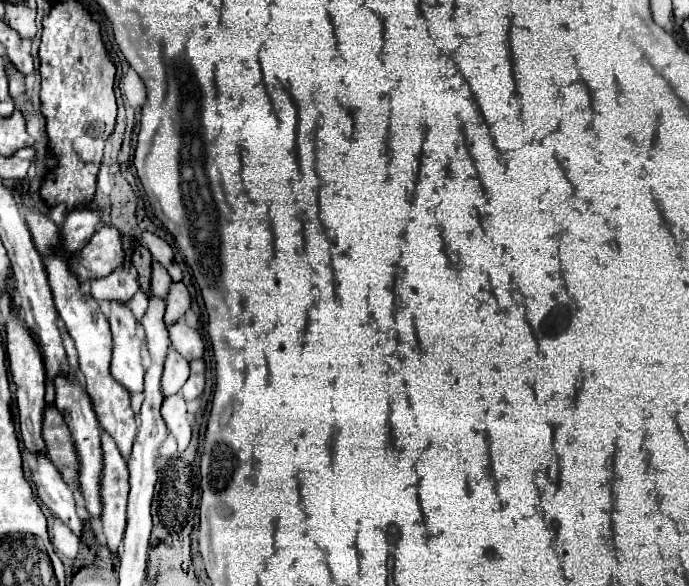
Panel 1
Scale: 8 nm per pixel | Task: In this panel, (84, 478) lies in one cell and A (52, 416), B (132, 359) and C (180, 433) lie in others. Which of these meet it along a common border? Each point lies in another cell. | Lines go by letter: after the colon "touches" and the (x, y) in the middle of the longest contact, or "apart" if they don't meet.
A: touches (71, 437)
B: apart
C: apart

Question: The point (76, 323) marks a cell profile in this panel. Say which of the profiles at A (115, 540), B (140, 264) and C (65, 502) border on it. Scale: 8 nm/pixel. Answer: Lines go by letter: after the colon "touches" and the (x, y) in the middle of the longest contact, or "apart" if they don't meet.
A: touches (115, 443)
B: apart
C: apart

